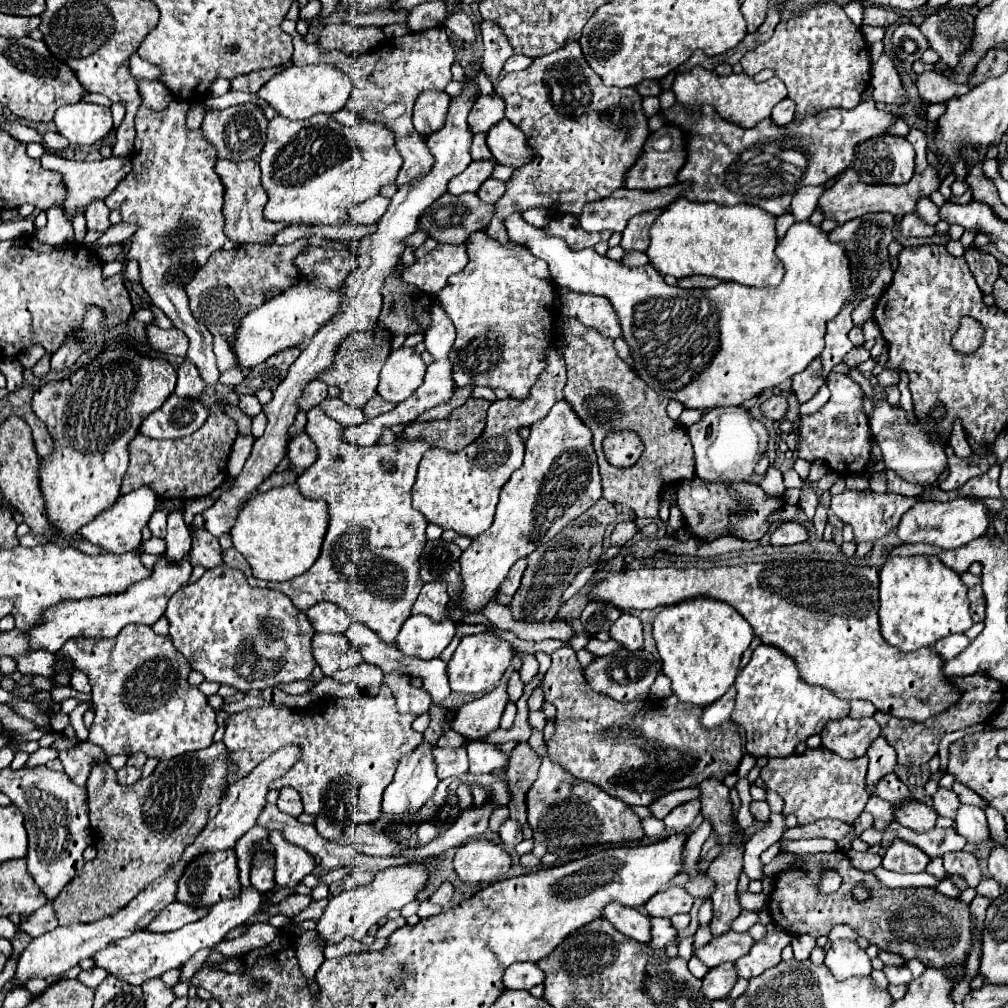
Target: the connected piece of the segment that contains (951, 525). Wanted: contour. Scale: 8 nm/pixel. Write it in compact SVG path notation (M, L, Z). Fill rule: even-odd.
M956 498L950 502L920 502L902 516L902 522L898 526L898 538L902 542L936 544L944 550L954 550L968 544L970 540L984 536L988 524L988 508L976 498Z

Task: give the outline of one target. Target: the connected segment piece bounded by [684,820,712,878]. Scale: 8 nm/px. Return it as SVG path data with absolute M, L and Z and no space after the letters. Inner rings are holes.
M704 820L696 832L688 834L686 848L684 848L684 868L688 870L690 878L698 874L696 866L700 860L700 850L702 850L702 844L708 840L710 832L712 832L712 824L710 824L710 820Z

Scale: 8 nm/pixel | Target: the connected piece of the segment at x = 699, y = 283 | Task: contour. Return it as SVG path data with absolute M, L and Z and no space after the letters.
M688 276L678 280L680 288L714 288L714 284L720 284L720 280L710 276Z

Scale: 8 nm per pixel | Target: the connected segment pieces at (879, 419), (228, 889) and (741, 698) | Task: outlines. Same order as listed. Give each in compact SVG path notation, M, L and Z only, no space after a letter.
M858 368L850 370L850 378L860 384L860 388L870 396L870 402L874 406L874 414L872 414L872 420L870 420L870 430L872 430L874 440L882 448L882 456L884 456L886 468L892 468L906 482L934 484L938 480L938 476L946 470L944 444L928 444L928 440L924 440L924 432L920 432L920 420L916 420L916 424L910 424L908 418L906 418L906 412L902 408L892 408L888 402L876 404L874 402L874 394L872 394L872 386L860 374Z
M234 850L214 852L212 856L202 856L200 860L194 860L184 870L184 876L180 876L176 900L188 906L196 908L210 908L212 904L224 900L224 898L236 898L240 896L240 882L238 882L238 858Z
M760 644L752 660L740 670L736 678L736 706L732 720L746 732L746 754L760 756L790 756L798 742L806 742L808 736L820 734L828 720L836 720L848 714L850 704L836 698L820 686L808 686L800 680L796 664L778 652L774 646Z

